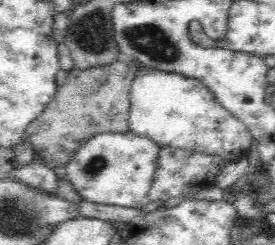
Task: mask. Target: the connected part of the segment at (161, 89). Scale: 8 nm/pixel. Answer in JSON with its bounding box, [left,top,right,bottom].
[129,69,253,161]

